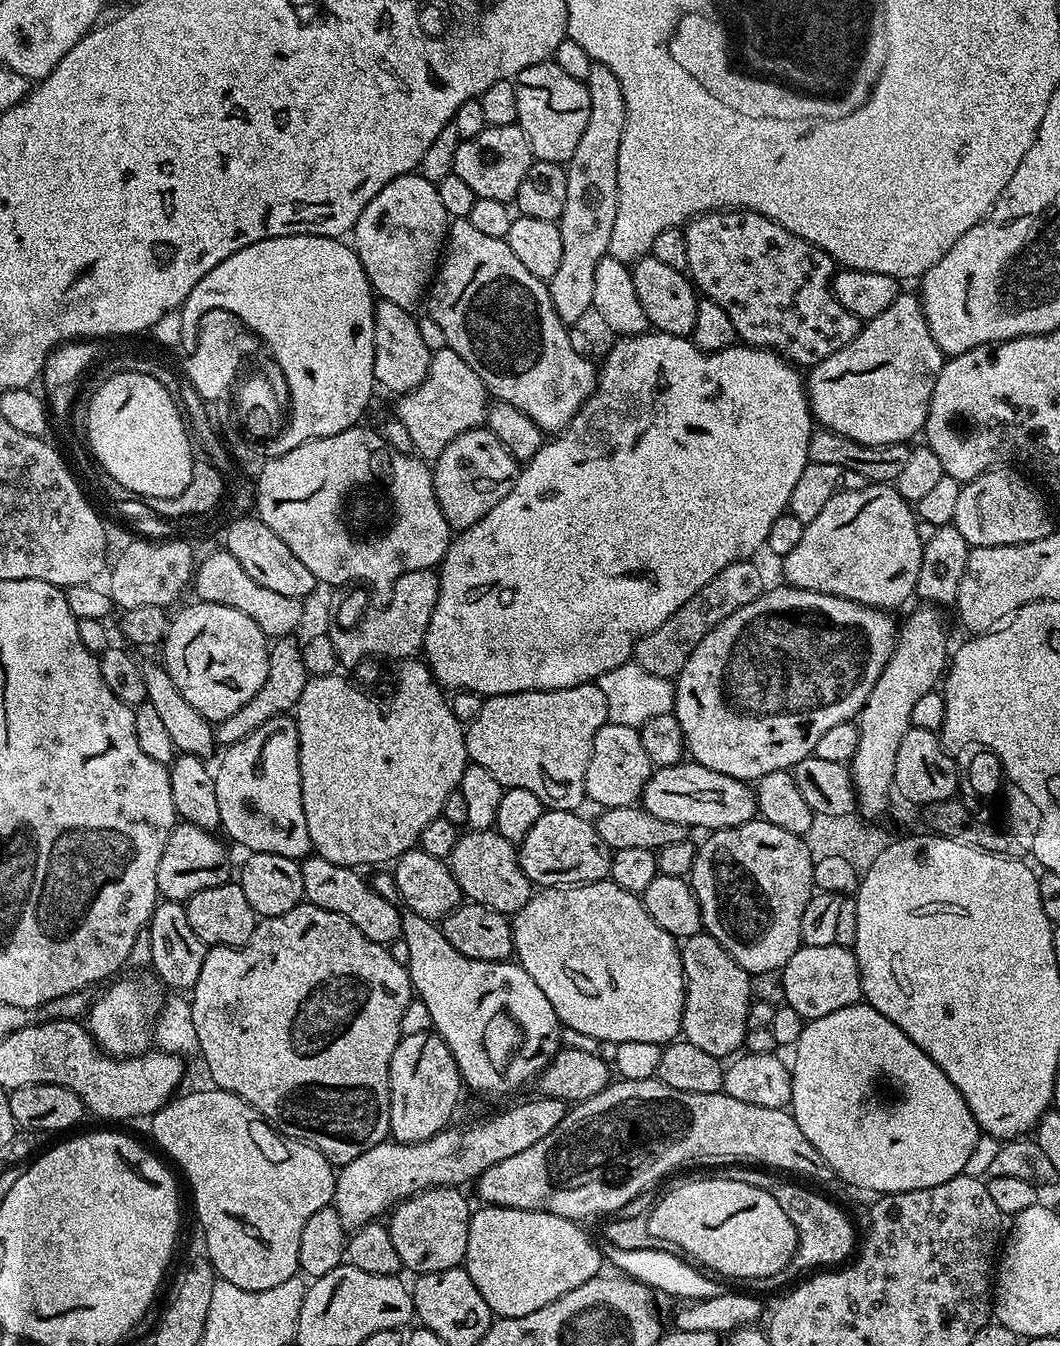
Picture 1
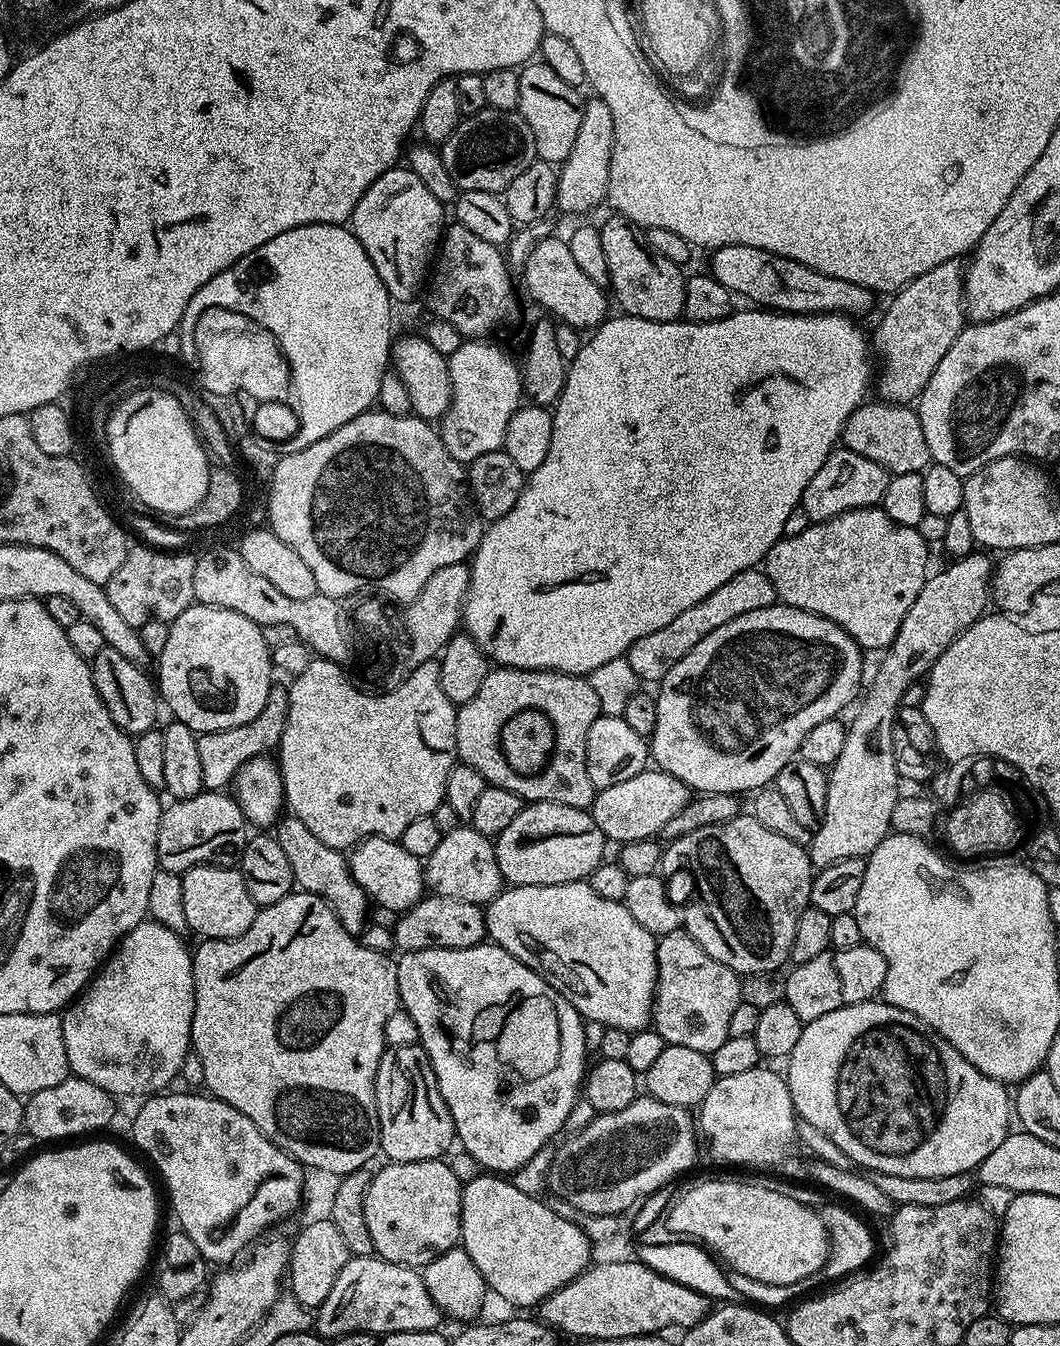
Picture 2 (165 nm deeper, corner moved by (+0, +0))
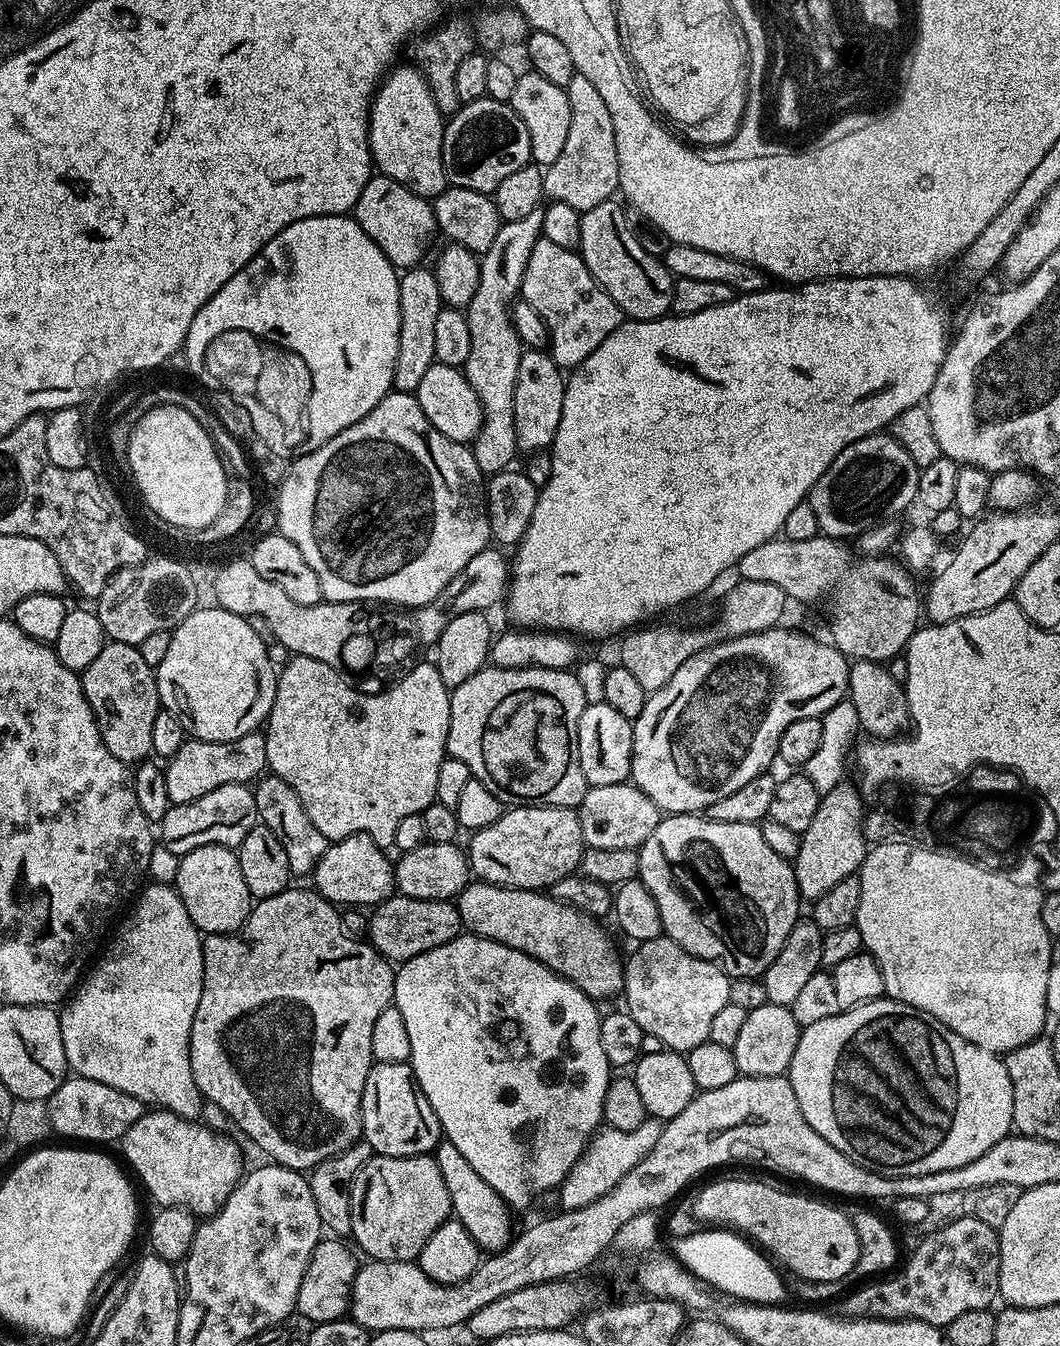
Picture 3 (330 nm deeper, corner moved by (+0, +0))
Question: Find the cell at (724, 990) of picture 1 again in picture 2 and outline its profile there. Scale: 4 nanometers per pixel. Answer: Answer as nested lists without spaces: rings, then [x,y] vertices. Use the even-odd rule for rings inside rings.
[[[681,930],[659,937],[656,942],[656,1003],[652,1005],[651,1019],[654,1030],[662,1034],[665,1045],[690,1046],[690,1050],[711,1054],[730,1036],[730,1018],[742,1002],[740,984],[738,973],[718,962],[718,958],[710,958],[710,954],[706,954],[688,932]]]

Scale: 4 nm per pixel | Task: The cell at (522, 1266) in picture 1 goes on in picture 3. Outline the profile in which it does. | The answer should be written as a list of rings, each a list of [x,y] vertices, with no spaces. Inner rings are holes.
[[[437,1144],[434,1159],[438,1170],[442,1170],[442,1182],[446,1182],[446,1191],[450,1193],[452,1216],[460,1220],[466,1230],[470,1230],[470,1238],[474,1238],[476,1245],[488,1254],[495,1254],[508,1247],[514,1236],[513,1213],[503,1198],[488,1183],[482,1182],[481,1176],[470,1167],[470,1162],[466,1162],[466,1158],[462,1158],[462,1154],[458,1154],[452,1144]]]

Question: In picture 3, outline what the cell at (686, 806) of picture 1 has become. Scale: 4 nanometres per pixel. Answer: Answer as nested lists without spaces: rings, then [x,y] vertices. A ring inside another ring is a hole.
[[[631,782],[618,786],[589,787],[579,809],[582,838],[585,845],[598,850],[639,849],[654,834],[654,826],[662,819],[660,808]]]

